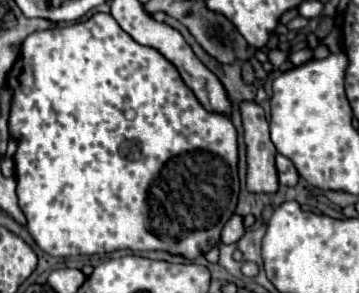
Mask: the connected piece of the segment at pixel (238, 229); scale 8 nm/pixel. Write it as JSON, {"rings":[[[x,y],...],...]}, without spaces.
{"rings":[[[232,215],[230,221],[224,225],[222,229],[222,243],[230,245],[230,243],[238,243],[244,235],[244,225],[242,225],[242,217],[240,215]]]}

